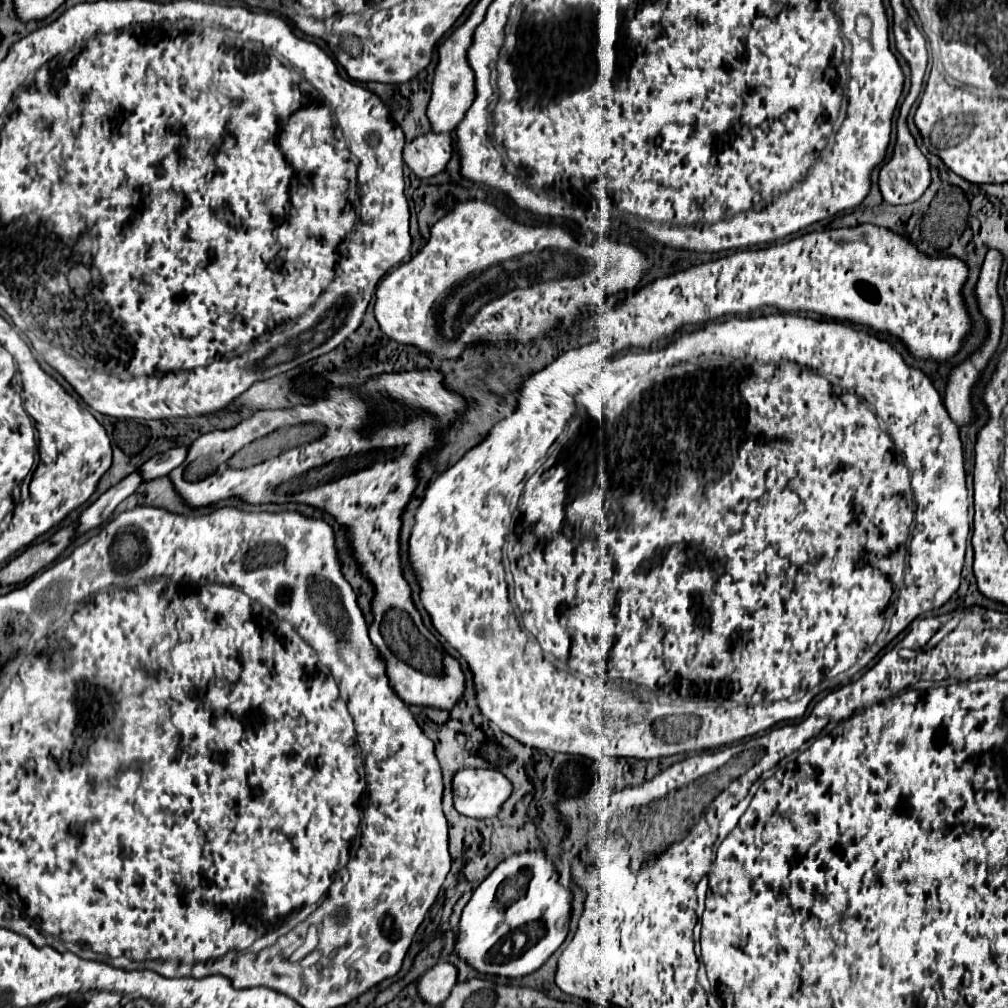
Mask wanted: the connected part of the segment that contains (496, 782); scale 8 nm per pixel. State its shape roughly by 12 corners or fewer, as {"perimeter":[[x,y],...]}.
{"perimeter":[[493,769],[453,775],[465,817],[499,813],[513,787]]}

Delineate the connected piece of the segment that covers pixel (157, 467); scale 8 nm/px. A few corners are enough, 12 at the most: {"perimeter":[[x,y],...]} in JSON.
{"perimeter":[[173,447],[137,467],[143,481],[165,477],[187,455]]}

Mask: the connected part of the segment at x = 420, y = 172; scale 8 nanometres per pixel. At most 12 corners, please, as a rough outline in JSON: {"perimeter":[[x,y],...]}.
{"perimeter":[[425,133],[403,149],[417,177],[431,177],[451,159],[449,133]]}

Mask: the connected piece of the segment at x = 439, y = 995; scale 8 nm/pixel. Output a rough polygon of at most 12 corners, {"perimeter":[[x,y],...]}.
{"perimeter":[[439,961],[417,981],[423,1003],[437,1007],[457,983],[457,969]]}

